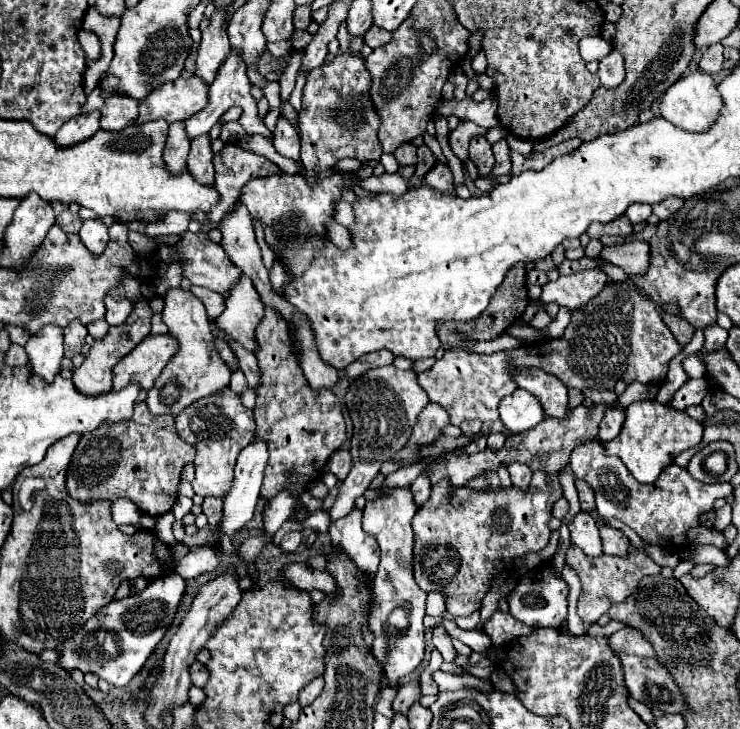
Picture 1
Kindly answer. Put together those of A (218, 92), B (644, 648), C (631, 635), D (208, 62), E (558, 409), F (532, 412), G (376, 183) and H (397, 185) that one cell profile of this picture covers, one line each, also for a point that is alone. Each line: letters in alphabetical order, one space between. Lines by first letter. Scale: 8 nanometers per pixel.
A
B C
D
E
F
G H

